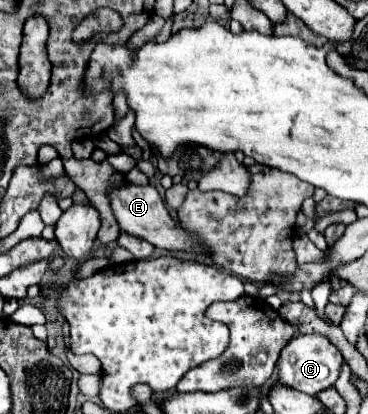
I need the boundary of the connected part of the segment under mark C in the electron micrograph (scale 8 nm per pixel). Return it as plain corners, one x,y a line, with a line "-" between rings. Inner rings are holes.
297,335
281,351
277,381
293,387
297,391
303,391
307,395
317,395
319,391
333,387
333,383
339,375
341,361
343,361
343,357
341,357
339,349
327,337
323,337
323,335

